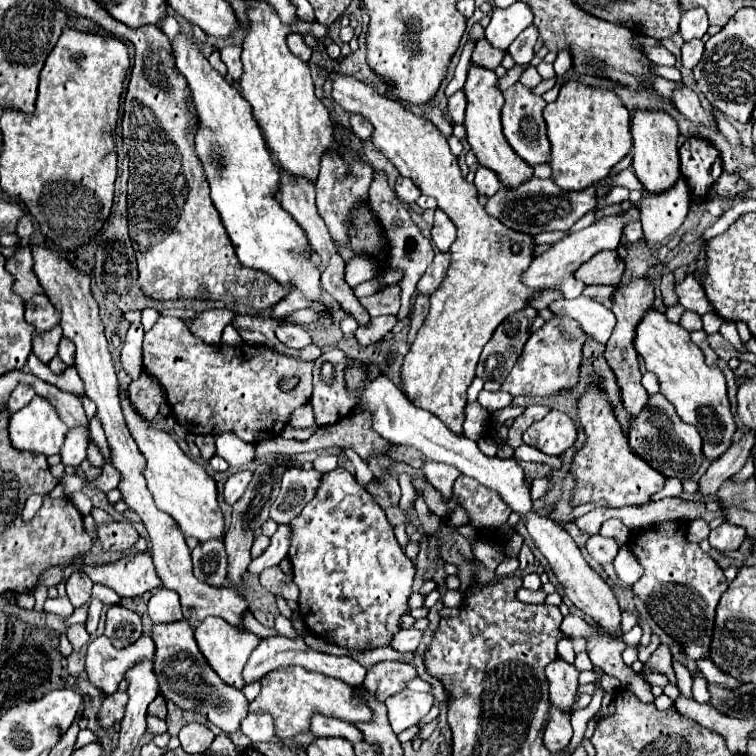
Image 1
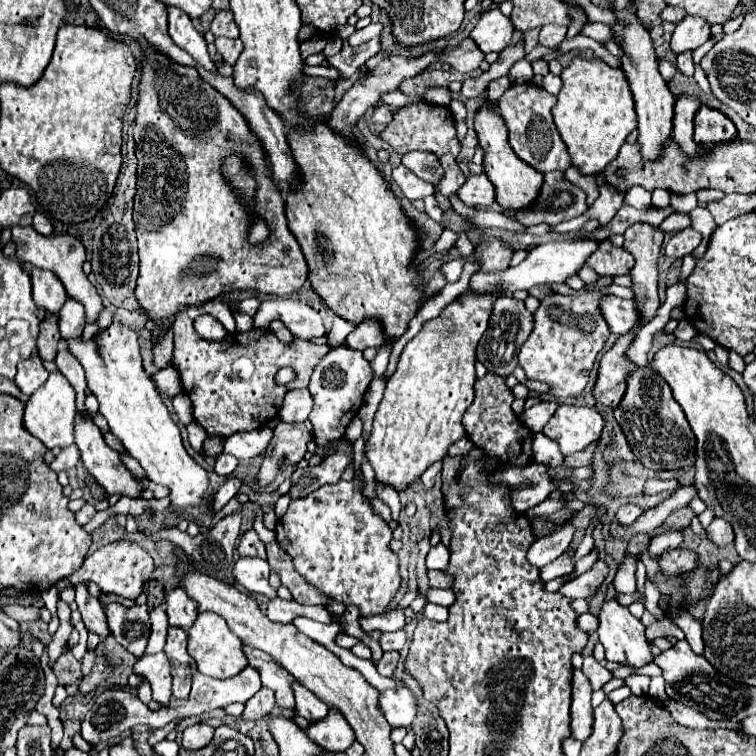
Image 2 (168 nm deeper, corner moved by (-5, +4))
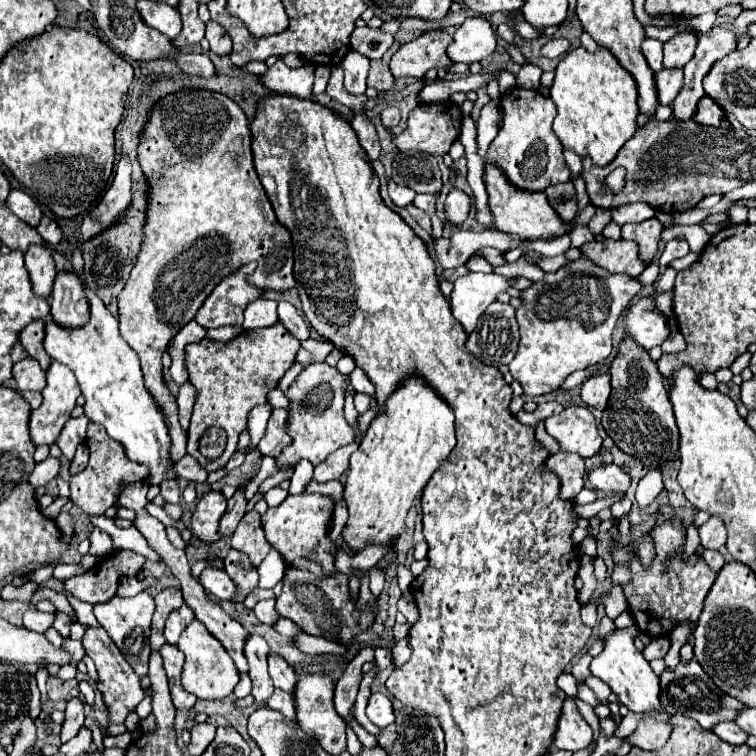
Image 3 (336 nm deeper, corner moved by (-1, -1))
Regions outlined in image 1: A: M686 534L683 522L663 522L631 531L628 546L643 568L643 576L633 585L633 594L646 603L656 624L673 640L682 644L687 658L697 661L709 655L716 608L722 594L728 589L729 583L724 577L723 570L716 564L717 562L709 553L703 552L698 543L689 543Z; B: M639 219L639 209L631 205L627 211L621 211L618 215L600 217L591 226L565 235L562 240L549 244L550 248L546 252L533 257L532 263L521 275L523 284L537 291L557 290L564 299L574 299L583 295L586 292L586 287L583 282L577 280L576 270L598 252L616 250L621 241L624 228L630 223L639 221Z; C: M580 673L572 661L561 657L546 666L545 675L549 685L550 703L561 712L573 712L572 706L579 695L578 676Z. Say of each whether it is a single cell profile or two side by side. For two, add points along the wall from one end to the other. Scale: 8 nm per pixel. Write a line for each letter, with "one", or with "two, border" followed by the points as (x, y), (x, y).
A: one
B: one
C: one

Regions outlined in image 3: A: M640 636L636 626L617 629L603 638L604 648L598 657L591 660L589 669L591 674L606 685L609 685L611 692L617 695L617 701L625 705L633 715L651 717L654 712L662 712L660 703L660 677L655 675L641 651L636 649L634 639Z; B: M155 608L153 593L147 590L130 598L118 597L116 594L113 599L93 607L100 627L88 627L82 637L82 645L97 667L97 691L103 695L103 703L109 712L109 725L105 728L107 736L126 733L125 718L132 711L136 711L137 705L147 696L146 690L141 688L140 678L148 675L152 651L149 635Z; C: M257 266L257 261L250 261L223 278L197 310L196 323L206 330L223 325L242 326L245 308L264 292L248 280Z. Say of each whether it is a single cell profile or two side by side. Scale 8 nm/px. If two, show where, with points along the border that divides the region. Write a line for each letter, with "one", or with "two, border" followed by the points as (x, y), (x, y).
A: one
B: two, border (100, 627), (118, 648), (139, 678)
C: one

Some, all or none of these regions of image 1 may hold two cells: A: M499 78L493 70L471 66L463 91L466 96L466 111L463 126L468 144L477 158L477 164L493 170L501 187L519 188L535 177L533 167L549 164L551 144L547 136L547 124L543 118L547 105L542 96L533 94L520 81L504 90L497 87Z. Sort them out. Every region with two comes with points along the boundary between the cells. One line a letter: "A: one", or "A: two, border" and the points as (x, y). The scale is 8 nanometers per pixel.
A: two, border (502, 92), (503, 103), (500, 109), (500, 123), (504, 139), (512, 150), (532, 167)

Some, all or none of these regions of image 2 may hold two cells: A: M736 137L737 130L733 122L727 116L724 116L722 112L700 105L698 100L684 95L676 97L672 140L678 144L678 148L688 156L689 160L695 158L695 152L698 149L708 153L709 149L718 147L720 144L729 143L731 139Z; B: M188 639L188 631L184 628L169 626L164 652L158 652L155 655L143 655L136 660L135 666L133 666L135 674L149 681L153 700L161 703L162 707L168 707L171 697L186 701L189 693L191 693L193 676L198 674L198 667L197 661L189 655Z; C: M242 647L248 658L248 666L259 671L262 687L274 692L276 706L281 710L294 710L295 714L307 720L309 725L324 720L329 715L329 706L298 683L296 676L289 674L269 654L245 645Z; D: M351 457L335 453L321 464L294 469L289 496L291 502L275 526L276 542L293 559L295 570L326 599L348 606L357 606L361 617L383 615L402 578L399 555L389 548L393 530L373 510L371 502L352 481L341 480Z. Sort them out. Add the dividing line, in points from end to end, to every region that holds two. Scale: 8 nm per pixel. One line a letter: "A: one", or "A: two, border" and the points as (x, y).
A: two, border (700, 105), (693, 117), (692, 135), (693, 143), (698, 148)
B: two, border (164, 652), (169, 663), (172, 696)
C: two, border (297, 682), (293, 687), (294, 711)
D: two, border (339, 479), (319, 487), (304, 497), (291, 501)

